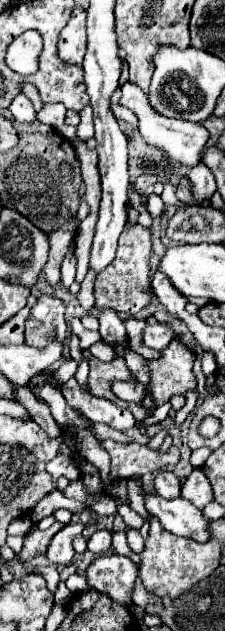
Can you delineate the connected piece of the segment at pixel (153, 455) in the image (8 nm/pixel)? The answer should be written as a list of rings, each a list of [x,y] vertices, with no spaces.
[[[103,441],[103,449],[111,455],[111,479],[127,479],[131,475],[143,477],[145,473],[155,473],[157,469],[175,465],[179,461],[177,447],[171,447],[161,455],[139,443],[123,445],[115,441]]]

